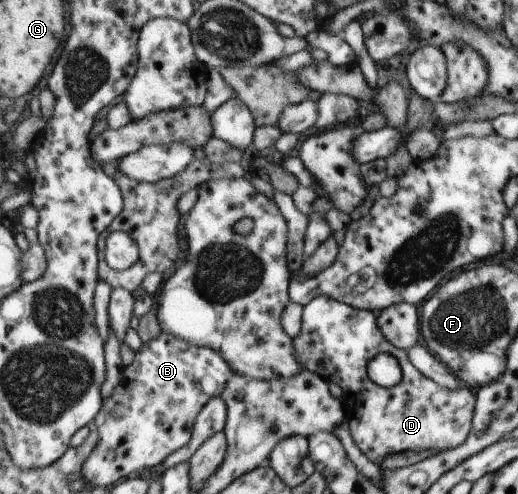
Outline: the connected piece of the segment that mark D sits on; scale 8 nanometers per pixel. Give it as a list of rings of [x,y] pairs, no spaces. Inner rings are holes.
[[[317,296],[309,304],[302,306],[301,329],[294,342],[295,357],[302,370],[316,373],[328,382],[337,384],[342,391],[341,409],[350,429],[351,439],[368,459],[381,459],[385,455],[407,451],[443,451],[463,444],[469,435],[469,421],[473,411],[473,395],[465,385],[449,391],[437,385],[432,379],[421,375],[407,359],[406,350],[391,345],[375,327],[375,314],[355,309],[329,296]],[[379,353],[388,353],[397,359],[402,376],[401,381],[390,388],[377,385],[367,377],[365,365]]]

